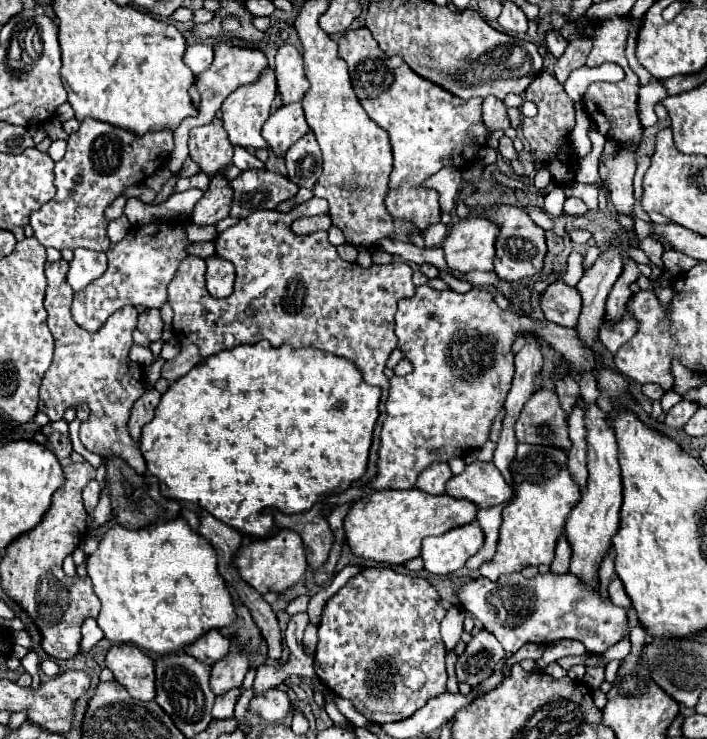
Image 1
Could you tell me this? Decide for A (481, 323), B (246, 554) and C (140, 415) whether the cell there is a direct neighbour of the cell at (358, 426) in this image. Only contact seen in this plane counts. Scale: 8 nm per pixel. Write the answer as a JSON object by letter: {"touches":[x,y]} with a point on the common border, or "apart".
{"A":{"touches":[336,493]},"B":{"touches":[264,537]},"C":{"touches":[150,418]}}

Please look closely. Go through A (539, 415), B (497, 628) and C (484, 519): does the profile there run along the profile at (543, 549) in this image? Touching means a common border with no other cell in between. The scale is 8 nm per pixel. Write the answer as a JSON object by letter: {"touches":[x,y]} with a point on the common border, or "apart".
{"A":{"touches":[544,444]},"B":{"touches":[499,576]},"C":{"touches":[497,540]}}

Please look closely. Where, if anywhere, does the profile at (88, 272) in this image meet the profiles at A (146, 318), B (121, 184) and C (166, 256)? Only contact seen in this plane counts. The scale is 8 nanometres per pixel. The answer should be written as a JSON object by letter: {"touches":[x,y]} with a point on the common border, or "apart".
{"A":"apart","B":{"touches":[89,249]},"C":{"touches":[99,276]}}

